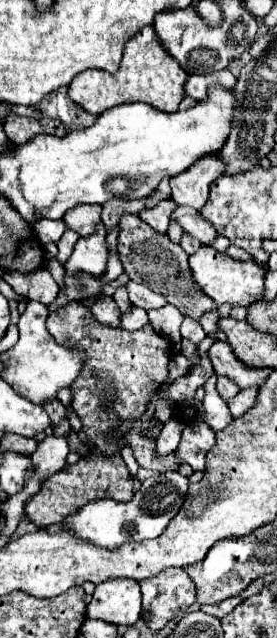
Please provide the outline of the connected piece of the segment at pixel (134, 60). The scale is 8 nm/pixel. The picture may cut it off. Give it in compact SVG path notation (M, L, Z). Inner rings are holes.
M152 25L138 31L126 43L126 55L122 57L120 69L116 73L106 73L100 69L86 69L74 77L70 83L70 99L84 107L88 113L100 115L106 109L122 103L148 103L160 111L174 113L178 111L180 101L184 99L184 85L188 81L188 73L174 61L174 57L162 47Z

